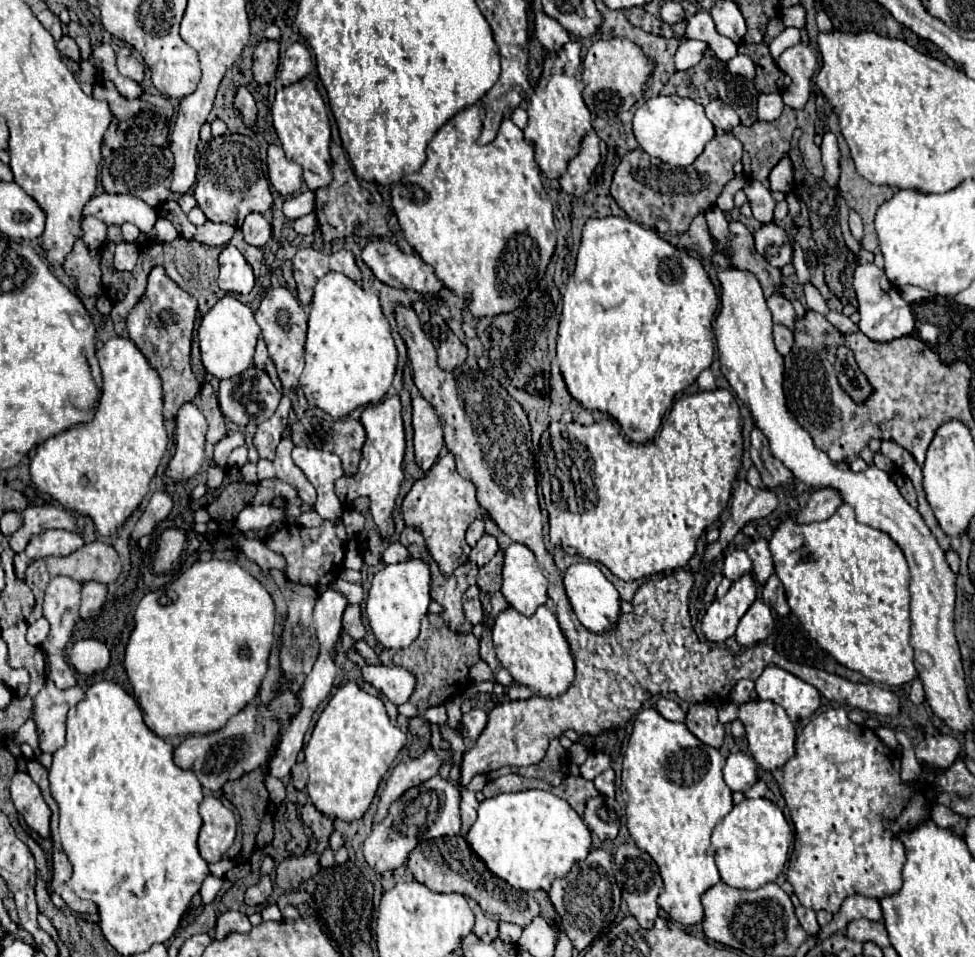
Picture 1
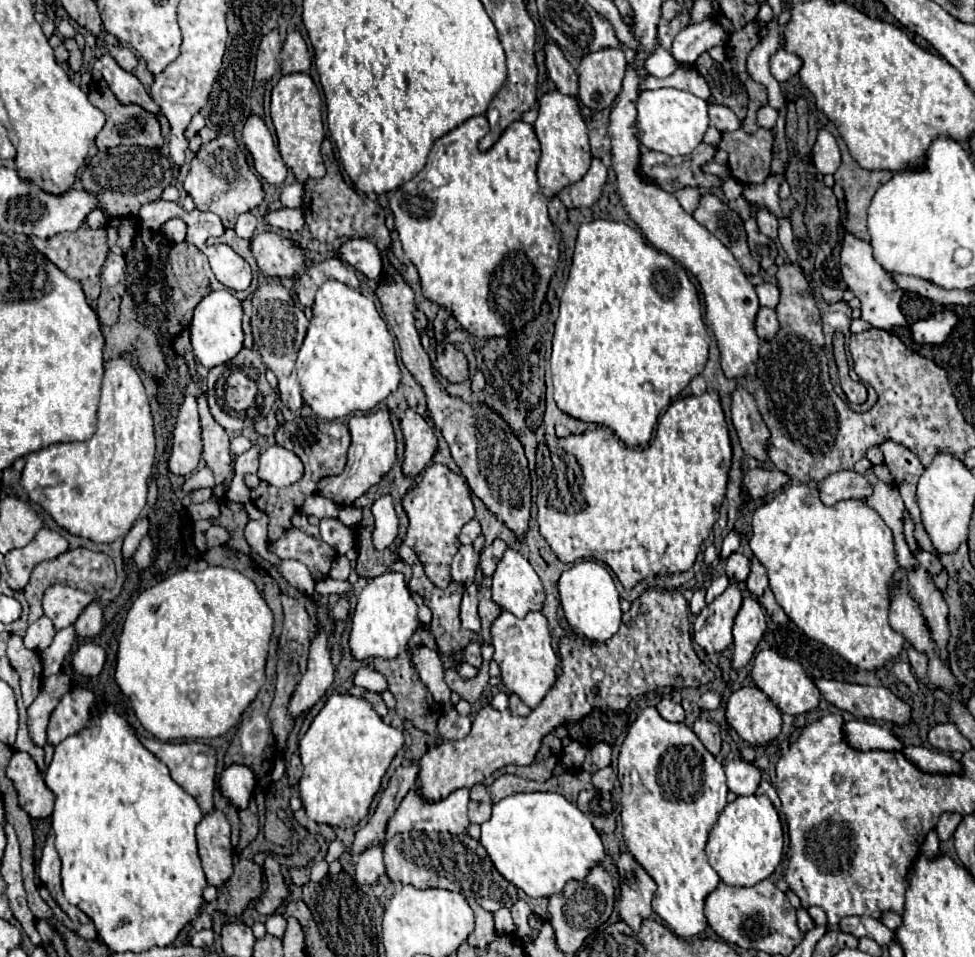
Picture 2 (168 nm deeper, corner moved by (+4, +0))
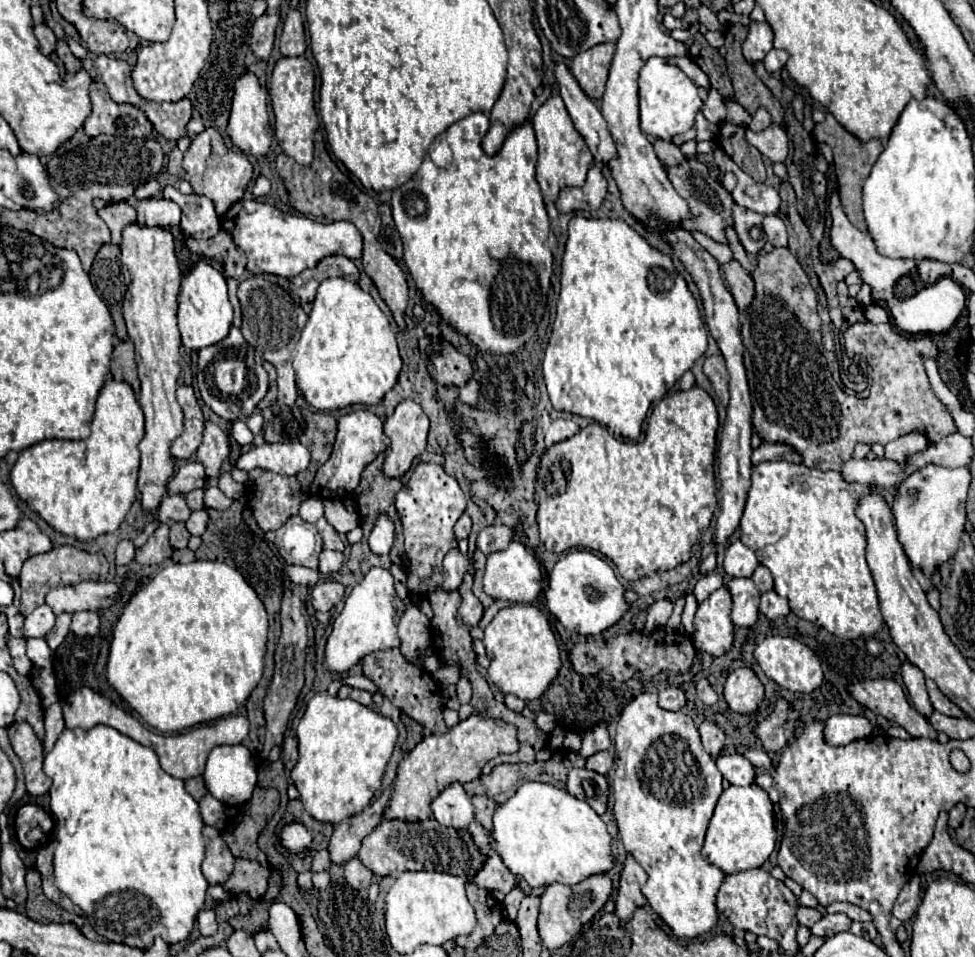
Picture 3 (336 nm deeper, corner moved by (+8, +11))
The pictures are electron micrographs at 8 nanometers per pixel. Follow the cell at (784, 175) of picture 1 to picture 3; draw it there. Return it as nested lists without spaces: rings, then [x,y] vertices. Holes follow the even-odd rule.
[[[771,49],[771,51],[765,55],[763,63],[765,63],[765,69],[767,69],[769,73],[775,73],[775,71],[779,71],[779,69],[785,67],[787,59],[789,59],[789,53],[787,53],[787,51],[783,51],[783,49]]]

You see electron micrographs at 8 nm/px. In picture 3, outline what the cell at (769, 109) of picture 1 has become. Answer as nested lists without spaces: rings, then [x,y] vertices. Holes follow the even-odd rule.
[[[759,107],[757,113],[753,115],[751,123],[749,123],[749,129],[751,129],[751,131],[763,131],[765,127],[769,127],[769,123],[771,123],[771,115],[769,115],[769,111],[763,109],[763,107]]]

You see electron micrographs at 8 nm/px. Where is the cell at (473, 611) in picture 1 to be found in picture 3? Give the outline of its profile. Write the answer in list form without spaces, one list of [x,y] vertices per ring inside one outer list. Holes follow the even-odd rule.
[[[467,573],[465,579],[463,579],[463,583],[461,583],[461,587],[459,587],[459,593],[461,593],[461,597],[463,597],[461,607],[459,607],[459,615],[461,615],[461,619],[463,619],[465,625],[475,627],[475,625],[479,623],[481,615],[483,615],[483,605],[481,605],[481,601],[473,595],[471,587],[473,587],[473,577]]]

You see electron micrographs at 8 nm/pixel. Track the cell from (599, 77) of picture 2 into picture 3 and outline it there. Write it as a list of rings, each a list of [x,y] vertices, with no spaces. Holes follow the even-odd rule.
[[[599,43],[573,57],[571,73],[591,99],[603,97],[613,55],[615,55],[615,43]]]

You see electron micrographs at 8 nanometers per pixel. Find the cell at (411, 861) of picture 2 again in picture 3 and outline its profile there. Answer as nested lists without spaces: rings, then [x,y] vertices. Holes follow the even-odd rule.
[[[383,819],[369,837],[363,839],[363,847],[357,857],[377,875],[399,875],[403,871],[443,871],[459,877],[473,879],[487,861],[487,855],[475,845],[473,837],[465,829],[447,829],[435,819],[425,821],[401,821]]]

